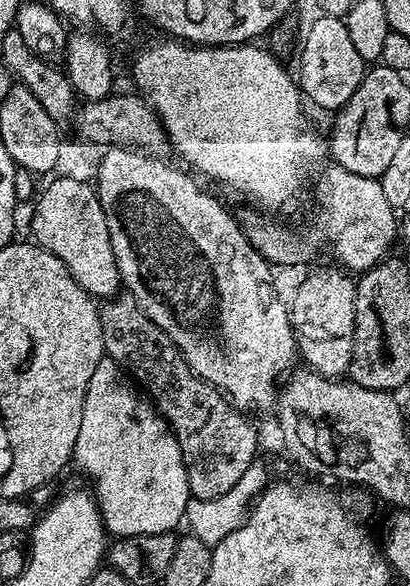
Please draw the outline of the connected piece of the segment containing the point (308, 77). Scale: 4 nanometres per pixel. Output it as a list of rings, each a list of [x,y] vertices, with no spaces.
[[[318,16],[319,19],[305,33],[305,46],[301,49],[301,77],[299,73],[299,88],[306,98],[309,97],[321,109],[336,111],[344,107],[347,99],[355,95],[355,87],[365,78],[367,63],[355,51],[351,43],[351,35],[347,35],[347,27],[340,16]]]

